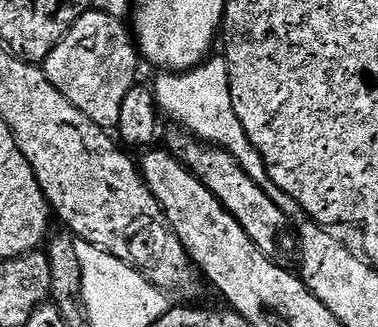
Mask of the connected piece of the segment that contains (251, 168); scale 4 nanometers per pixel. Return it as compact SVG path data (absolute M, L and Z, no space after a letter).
M213 56L196 66L194 70L183 70L180 72L161 72L156 75L157 83L152 83L153 95L157 97L158 107L169 118L174 118L180 129L190 133L194 138L201 139L206 144L212 144L220 149L226 150L233 158L241 163L242 168L269 194L271 200L279 203L286 215L300 215L301 206L277 189L277 185L269 179L265 171L265 161L261 159L254 146L249 142L245 134L243 124L239 124L239 116L235 116L235 108L229 91L229 65L224 57Z

